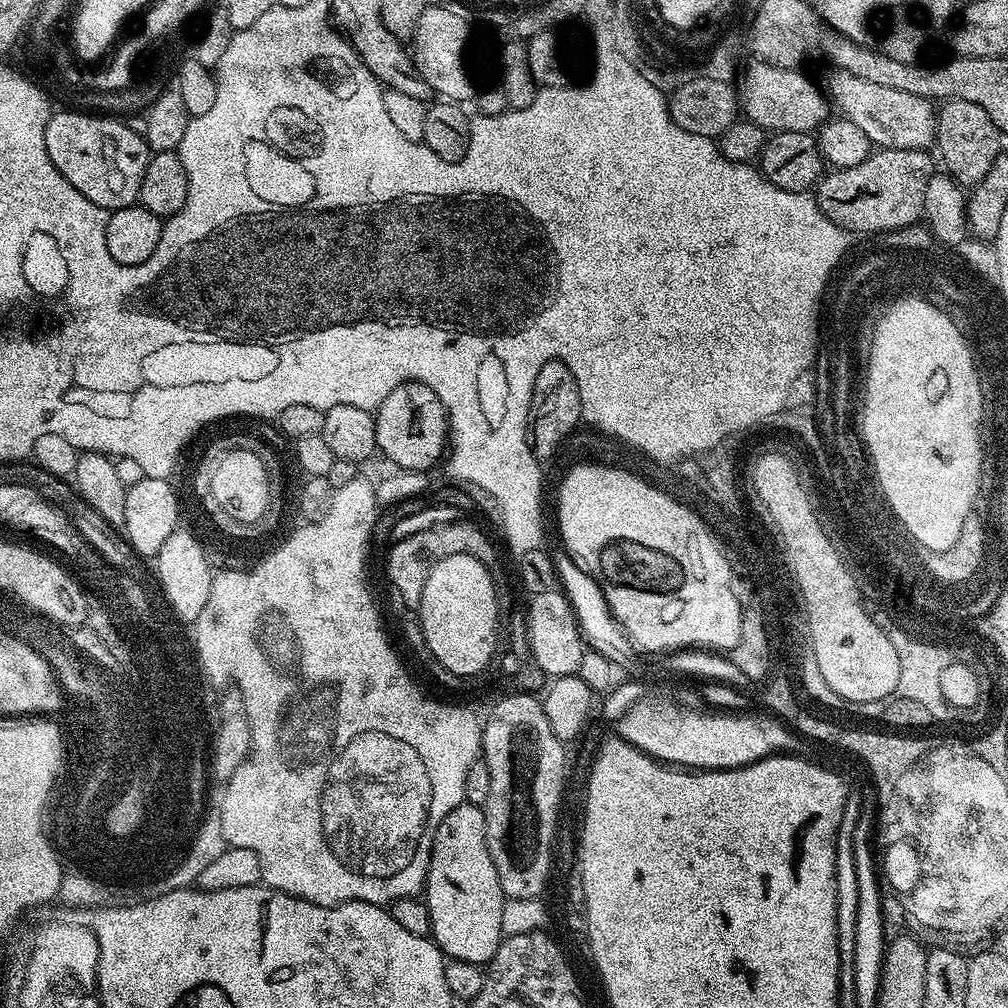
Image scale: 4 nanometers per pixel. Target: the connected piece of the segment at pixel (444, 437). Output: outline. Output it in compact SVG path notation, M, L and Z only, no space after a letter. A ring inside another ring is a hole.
M405 382L382 401L376 417L376 447L385 452L400 470L424 472L439 458L445 455L446 441L449 439L448 416L442 402L434 390L425 384Z

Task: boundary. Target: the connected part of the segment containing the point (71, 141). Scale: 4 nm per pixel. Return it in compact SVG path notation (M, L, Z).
M70 110L65 115L55 115L55 119L52 122L50 128L48 128L48 149L50 154L50 162L54 162L54 166L58 166L58 174L62 174L62 178L66 178L66 182L70 182L70 186L74 186L74 190L78 190L78 194L82 194L82 198L90 198L90 202L94 202L97 209L115 210L118 208L131 208L139 201L140 187L142 186L142 174L146 174L146 166L148 165L148 158L150 155L150 149L147 140L139 131L136 132L132 128L127 128L123 124L123 119L113 118L108 114L100 114L104 116L87 116L84 112L76 112L76 110Z

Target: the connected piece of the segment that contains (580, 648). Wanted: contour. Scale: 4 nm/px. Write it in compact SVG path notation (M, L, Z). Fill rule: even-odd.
M556 588L537 592L531 599L526 604L527 632L529 646L538 666L548 678L577 675L582 666L582 654L586 651L586 641L571 602L563 591Z

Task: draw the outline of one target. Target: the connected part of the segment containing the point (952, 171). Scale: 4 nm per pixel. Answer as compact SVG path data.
M946 100L939 105L936 114L935 151L940 151L944 159L947 175L961 186L975 186L982 182L986 170L994 163L994 158L1002 155L1000 148L1002 133L994 126L990 114L982 110L982 106L974 106L974 102Z

